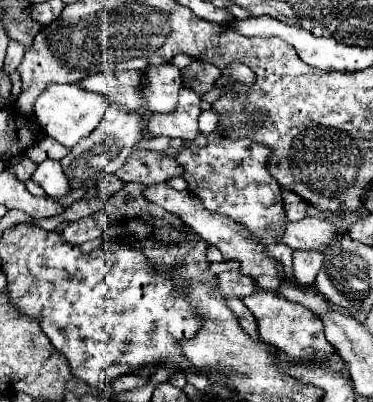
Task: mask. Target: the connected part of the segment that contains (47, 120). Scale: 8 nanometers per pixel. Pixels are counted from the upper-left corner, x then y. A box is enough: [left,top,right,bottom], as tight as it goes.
[33,82,109,148]

